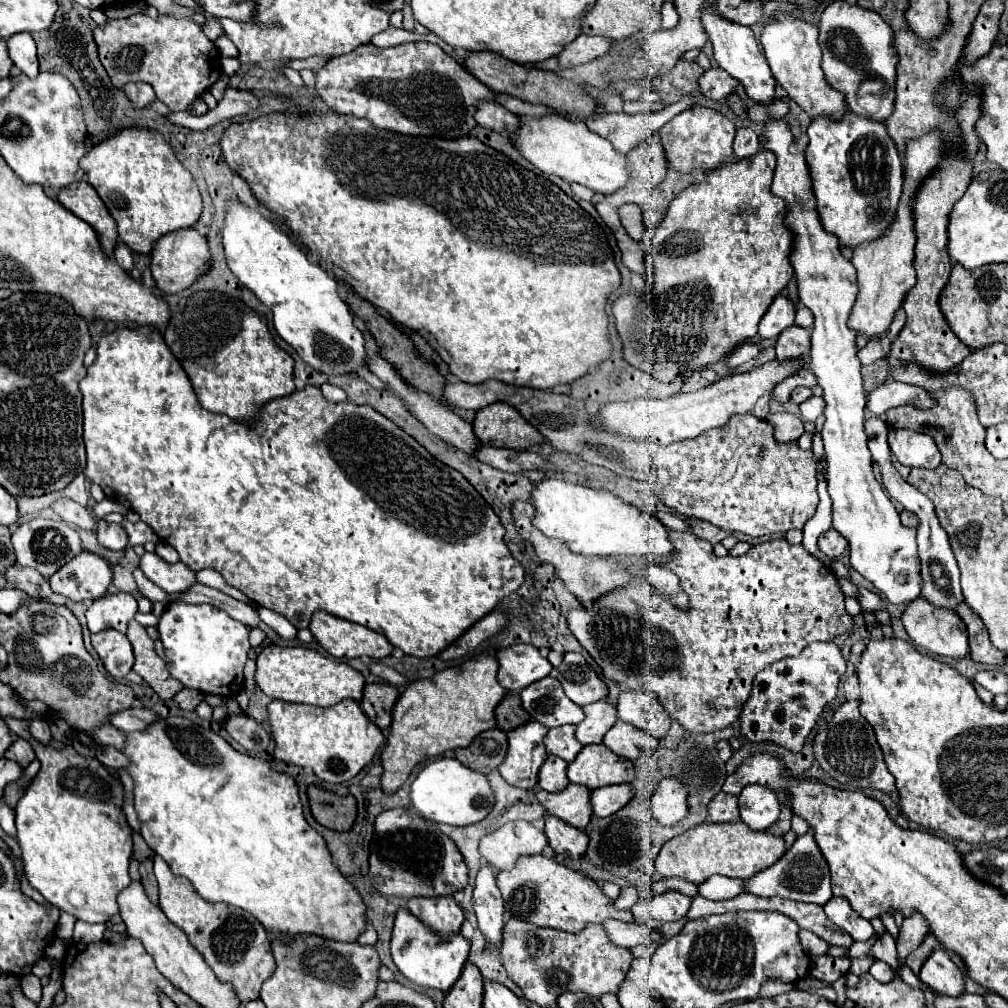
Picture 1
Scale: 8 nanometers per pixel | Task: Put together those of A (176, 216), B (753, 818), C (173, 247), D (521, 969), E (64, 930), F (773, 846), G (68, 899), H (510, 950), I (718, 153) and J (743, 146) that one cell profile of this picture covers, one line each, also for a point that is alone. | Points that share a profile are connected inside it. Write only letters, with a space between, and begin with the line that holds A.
A
B
C
D H
E
F
G
I
J

